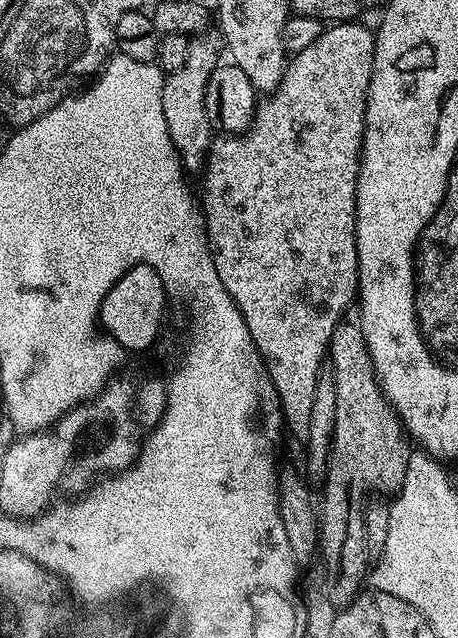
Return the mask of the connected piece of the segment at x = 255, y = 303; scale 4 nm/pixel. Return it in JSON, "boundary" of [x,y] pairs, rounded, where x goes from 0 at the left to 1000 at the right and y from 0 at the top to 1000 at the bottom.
{"boundary":[[[773,31],[766,34],[738,34],[721,39],[716,44],[703,45],[701,55],[688,63],[688,69],[679,69],[670,75],[648,78],[646,83],[629,92],[622,116],[614,122],[605,139],[594,143],[585,150],[572,152],[561,161],[561,174],[552,179],[552,191],[544,202],[531,210],[496,210],[489,213],[467,215],[459,230],[456,241],[448,246],[443,262],[443,274],[448,273],[448,323],[443,317],[443,340],[448,343],[448,365],[456,368],[456,384],[461,387],[461,403],[469,414],[469,426],[478,433],[478,439],[487,439],[487,451],[496,451],[496,458],[504,464],[504,470],[522,483],[522,489],[531,495],[531,502],[539,502],[539,520],[548,520],[548,533],[557,539],[557,545],[570,555],[570,561],[579,567],[579,580],[587,585],[592,602],[605,616],[605,629],[620,666],[627,674],[648,685],[648,690],[662,690],[670,683],[670,671],[679,666],[679,633],[688,629],[688,602],[692,591],[703,586],[705,575],[714,567],[714,550],[718,547],[718,534],[731,520],[731,514],[755,497],[753,484],[762,478],[773,478],[779,467],[779,371],[775,370],[775,345],[779,343],[779,271],[788,262],[788,227],[793,226],[793,207],[797,205],[797,158],[801,157],[801,138],[810,132],[810,107],[814,105],[814,83],[819,82],[819,69],[814,67],[819,53],[812,45],[806,47],[797,41],[786,41],[786,33]]]}

